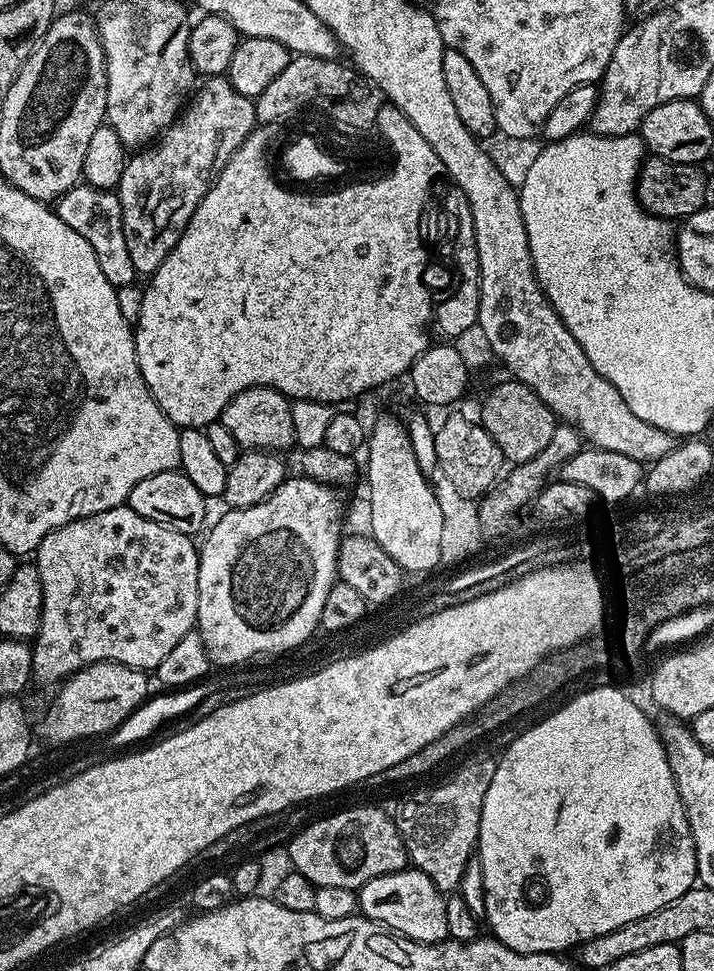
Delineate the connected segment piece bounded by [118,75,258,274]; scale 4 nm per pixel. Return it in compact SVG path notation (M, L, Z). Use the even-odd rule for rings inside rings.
M227 75L213 76L203 81L204 85L195 93L194 99L181 111L178 119L173 122L170 127L164 129L162 135L151 146L145 147L143 150L137 151L136 156L127 161L122 170L122 178L118 185L118 195L120 197L120 205L122 206L122 226L126 234L126 247L130 250L130 259L134 262L134 270L138 274L151 274L158 270L158 266L162 266L162 262L166 258L166 254L170 254L170 250L174 250L174 246L178 242L178 238L182 238L182 234L186 230L186 226L190 222L190 218L194 214L194 210L198 210L198 206L202 202L202 198L210 190L212 181L217 175L218 169L226 166L226 162L230 162L230 158L234 154L234 150L238 150L238 146L242 146L242 142L246 142L246 138L252 133L253 128L257 127L256 106L249 97L238 94L238 90L234 90L234 86L230 83Z

